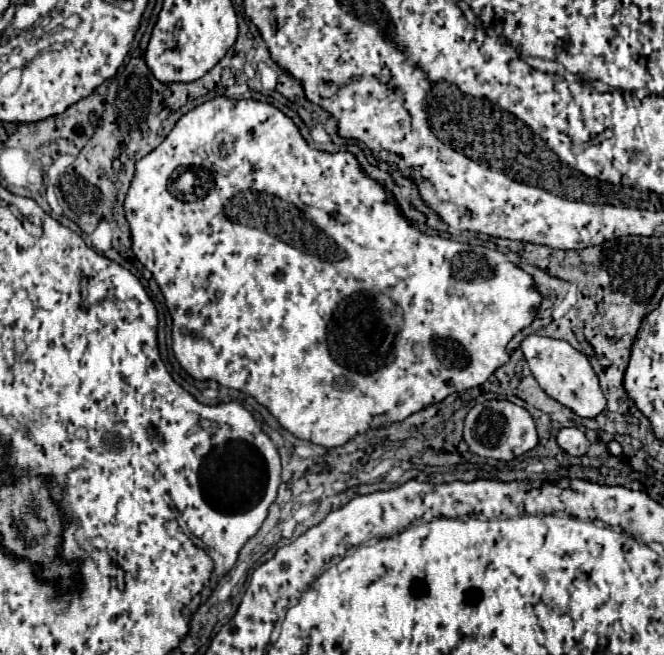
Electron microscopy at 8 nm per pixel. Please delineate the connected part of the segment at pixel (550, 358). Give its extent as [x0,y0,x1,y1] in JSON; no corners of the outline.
[523,335,607,419]

